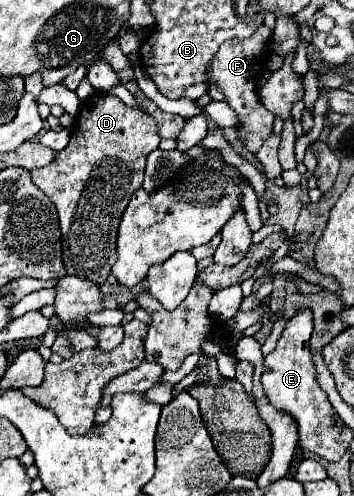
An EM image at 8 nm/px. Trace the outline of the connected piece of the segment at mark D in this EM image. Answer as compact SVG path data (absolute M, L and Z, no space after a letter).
M103 93L93 95L83 101L81 113L75 117L71 129L69 145L57 153L57 157L41 167L31 171L31 179L35 185L55 203L63 233L63 265L67 275L75 275L79 279L87 279L95 285L103 285L111 273L113 263L117 261L117 231L121 215L131 199L131 195L141 187L145 173L147 155L157 149L161 143L159 127L151 115L139 109L127 107L119 97Z

